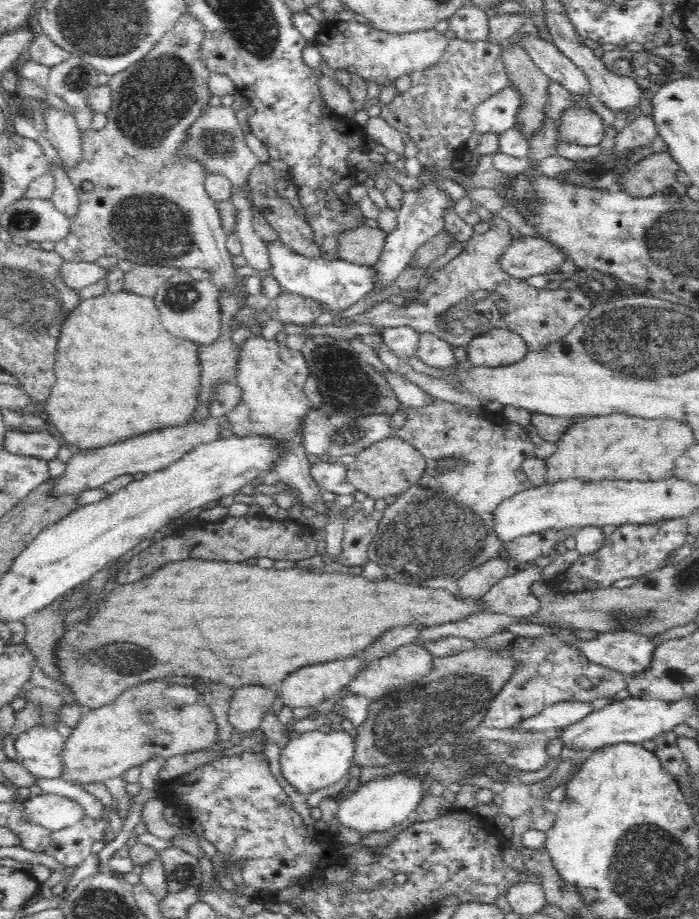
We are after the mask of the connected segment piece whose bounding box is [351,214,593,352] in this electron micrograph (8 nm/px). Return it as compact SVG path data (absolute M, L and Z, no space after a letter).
M493 214L494 226L487 232L473 233L464 250L433 275L430 284L418 296L418 300L409 305L396 306L390 301L382 301L363 314L356 314L351 319L358 324L372 324L382 328L409 326L416 332L432 333L449 342L454 347L467 345L473 338L488 332L490 329L508 329L519 334L526 343L527 352L544 350L544 347L559 342L570 334L583 321L593 307L592 301L583 292L583 287L576 290L537 290L526 282L526 279L515 278L503 270L500 258L513 241L510 235L510 224Z

